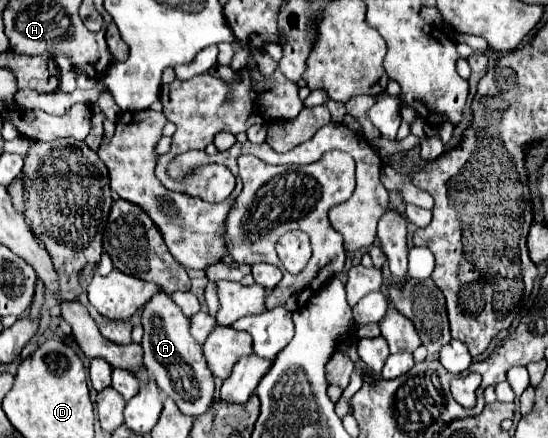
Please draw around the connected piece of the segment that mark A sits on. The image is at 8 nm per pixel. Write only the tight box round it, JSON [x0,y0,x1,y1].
[141,293,215,417]

